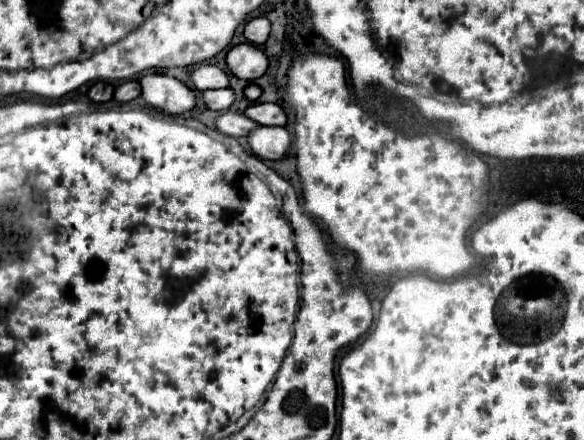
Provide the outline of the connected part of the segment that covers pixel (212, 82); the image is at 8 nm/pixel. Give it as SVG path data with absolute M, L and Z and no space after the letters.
M202 64L192 72L192 82L198 90L210 90L210 88L226 88L228 76L224 70L212 64Z

